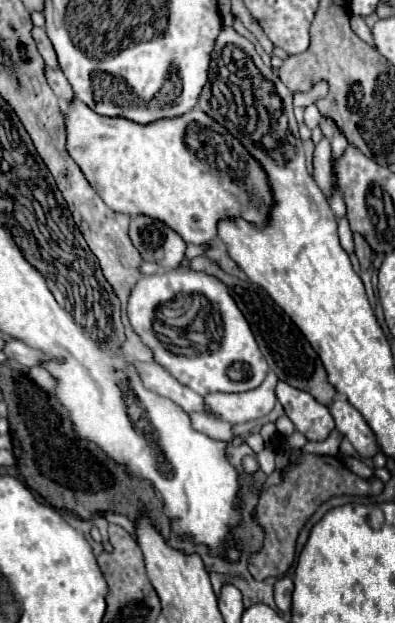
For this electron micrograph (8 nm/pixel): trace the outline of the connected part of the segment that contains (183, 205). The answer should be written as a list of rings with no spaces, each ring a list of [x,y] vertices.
[[[73,99],[67,103],[65,111],[65,131],[67,131],[67,151],[71,159],[79,165],[83,175],[95,193],[113,209],[127,215],[153,215],[169,223],[185,243],[213,243],[217,239],[217,219],[221,215],[241,215],[259,227],[267,223],[267,209],[273,205],[269,195],[269,183],[261,165],[249,155],[237,139],[225,131],[217,121],[209,119],[199,107],[193,107],[189,113],[171,119],[157,119],[153,123],[135,123],[125,117],[105,117],[89,109],[83,101]]]

